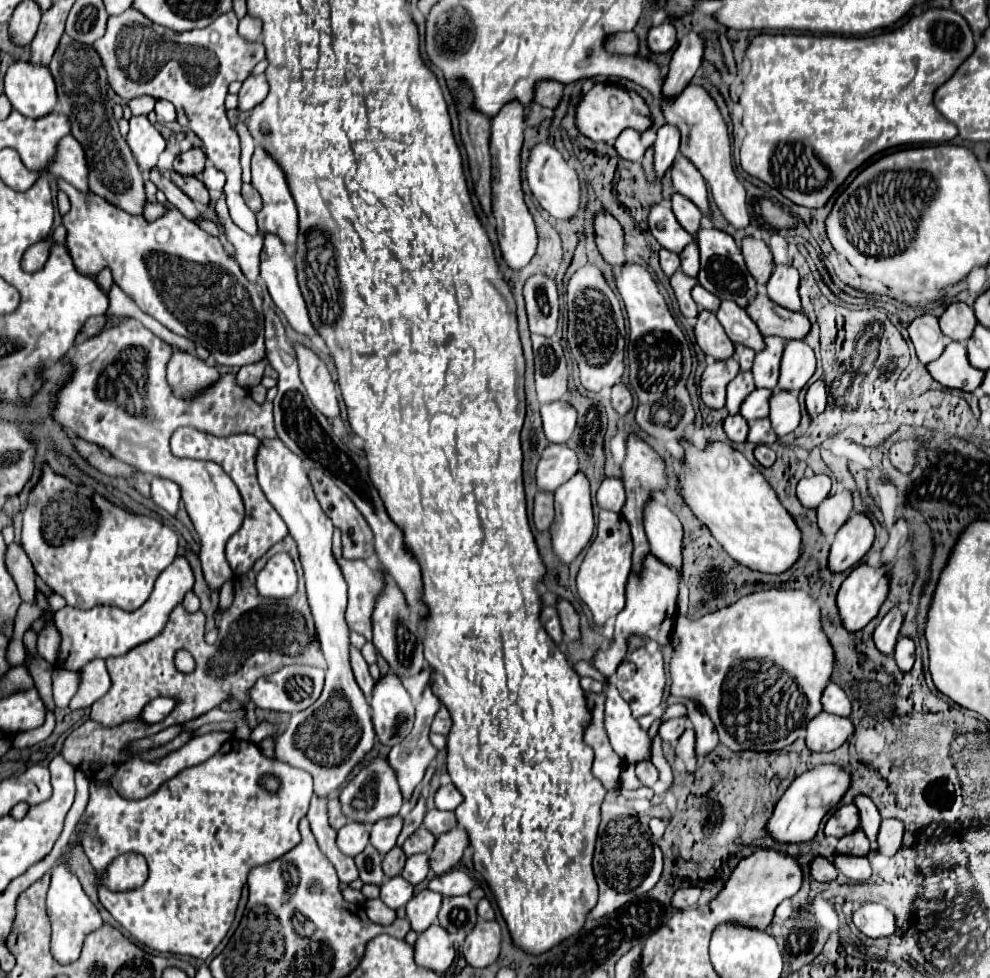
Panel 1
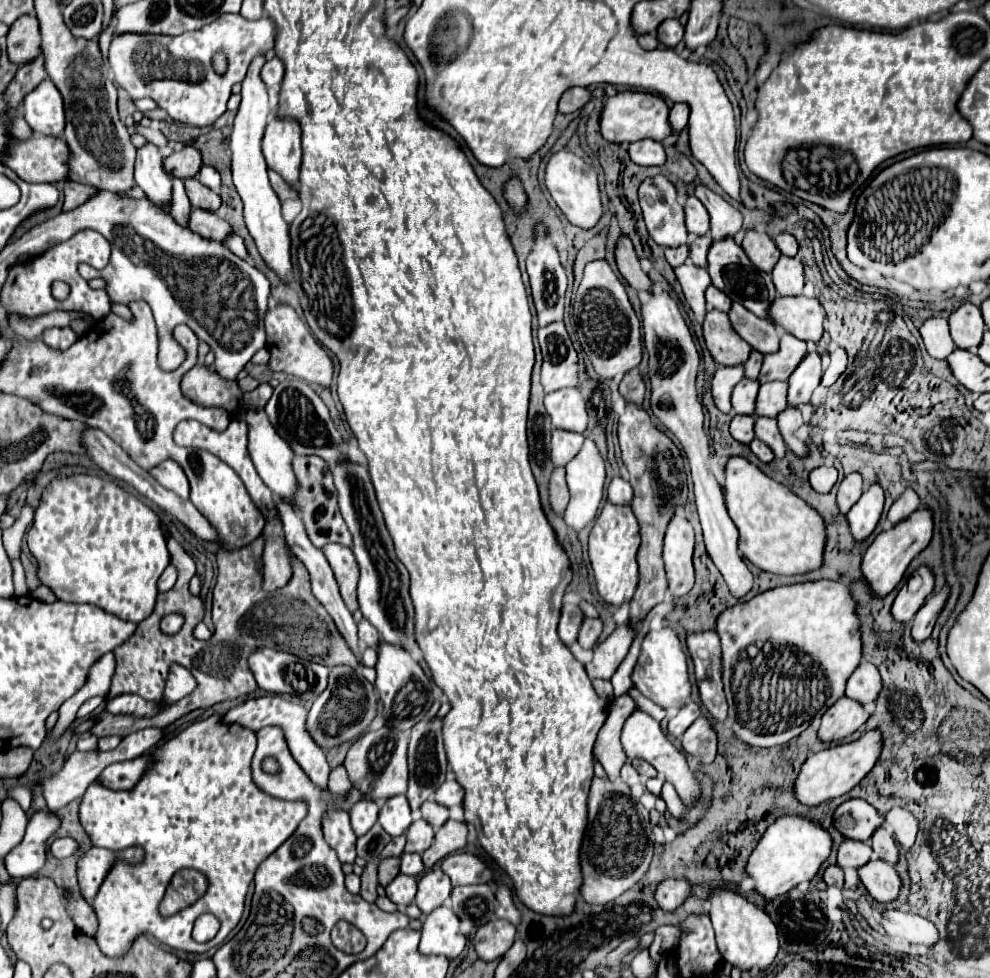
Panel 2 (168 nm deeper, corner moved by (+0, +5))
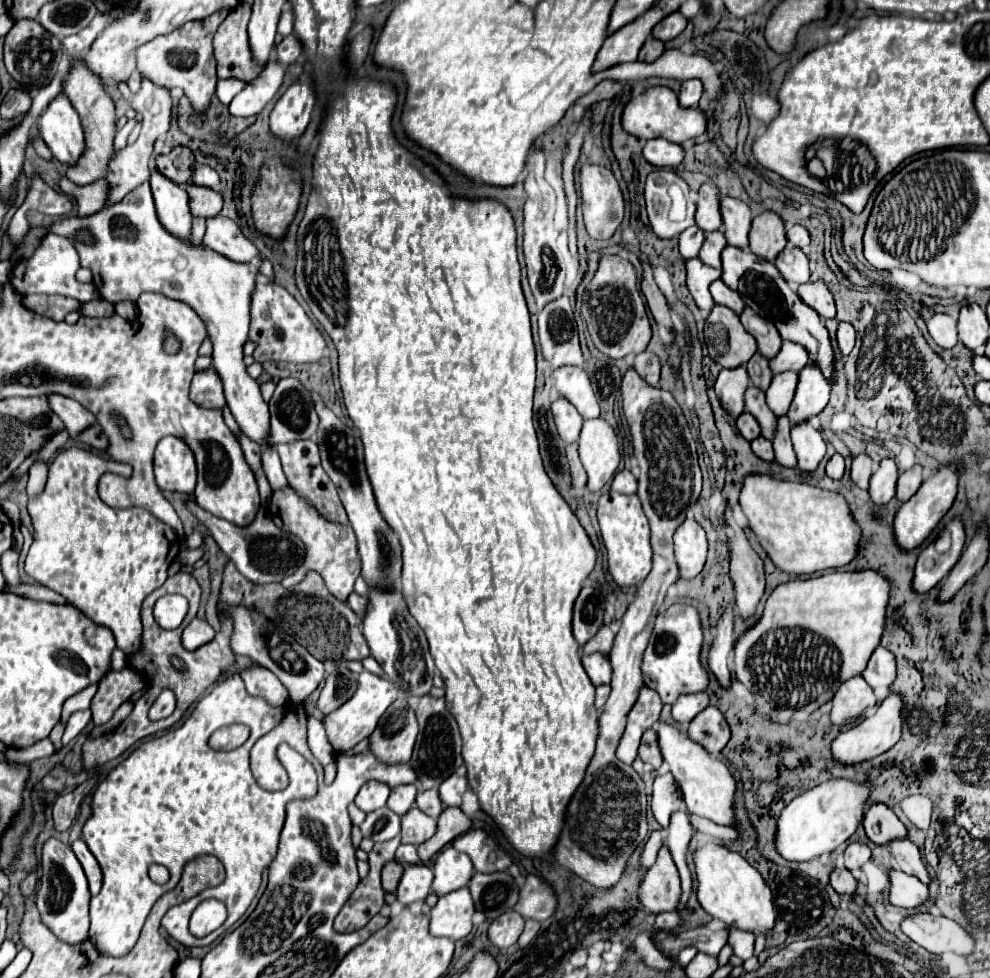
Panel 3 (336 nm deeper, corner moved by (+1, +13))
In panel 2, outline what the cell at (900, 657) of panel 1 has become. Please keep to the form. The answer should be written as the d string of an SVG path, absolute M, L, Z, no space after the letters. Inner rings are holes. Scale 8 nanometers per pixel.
M942 589L940 593L932 595L932 597L926 601L926 605L914 615L912 629L910 629L912 641L920 643L920 641L926 641L926 639L930 637L932 627L934 627L934 623L936 623L936 617L938 617L938 613L940 613L946 597L948 597L948 589Z

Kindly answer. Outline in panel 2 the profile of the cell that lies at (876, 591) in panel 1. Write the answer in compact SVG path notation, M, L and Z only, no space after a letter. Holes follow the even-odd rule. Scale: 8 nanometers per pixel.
M918 509L906 521L898 523L892 529L882 531L874 539L874 543L868 547L868 551L864 553L864 559L860 563L860 571L870 589L870 595L880 597L880 599L886 597L900 583L910 561L930 543L930 537L932 537L932 513L928 509Z

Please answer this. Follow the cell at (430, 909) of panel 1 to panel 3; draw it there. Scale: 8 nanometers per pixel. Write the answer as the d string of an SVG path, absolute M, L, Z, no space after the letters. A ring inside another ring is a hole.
M447 845L445 849L439 851L435 865L433 865L435 881L433 881L433 893L437 895L447 895L455 889L467 887L475 869L469 859L469 855L453 849Z

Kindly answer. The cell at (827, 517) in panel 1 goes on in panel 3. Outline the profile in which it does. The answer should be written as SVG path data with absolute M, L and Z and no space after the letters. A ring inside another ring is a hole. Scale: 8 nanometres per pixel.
M861 453L853 459L853 467L851 467L851 477L855 481L857 487L861 489L867 489L869 487L869 479L873 475L873 461L869 455Z

